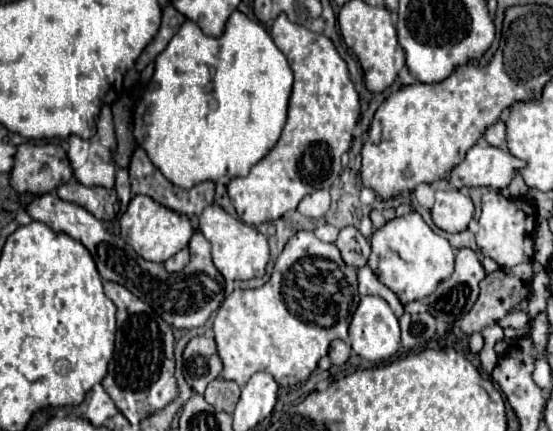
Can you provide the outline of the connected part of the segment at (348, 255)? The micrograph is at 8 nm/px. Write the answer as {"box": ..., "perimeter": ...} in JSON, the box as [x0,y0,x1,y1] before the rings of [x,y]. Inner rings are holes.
{"box":[336,226,370,268],"perimeter":[[[346,226],[340,230],[336,246],[342,254],[342,260],[354,268],[366,266],[368,264],[368,256],[370,256],[370,244],[368,240],[358,232],[358,228],[354,226]]]}

